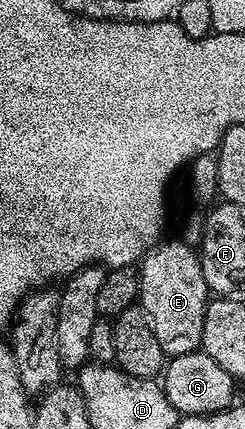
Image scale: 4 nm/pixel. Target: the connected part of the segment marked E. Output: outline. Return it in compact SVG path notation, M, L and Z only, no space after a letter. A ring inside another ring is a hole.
M183 239L161 240L144 254L138 265L139 308L148 316L158 347L169 358L195 353L201 348L204 316L208 310L210 290L202 275L200 254Z

